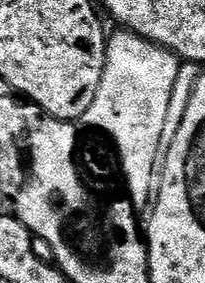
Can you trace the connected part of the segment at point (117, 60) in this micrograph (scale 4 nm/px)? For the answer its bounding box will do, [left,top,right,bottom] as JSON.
[85,32,181,207]

